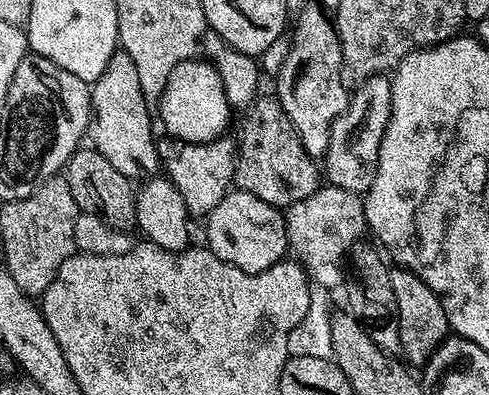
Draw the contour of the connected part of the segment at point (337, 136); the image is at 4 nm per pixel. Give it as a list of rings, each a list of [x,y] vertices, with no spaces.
[[[386,74],[370,75],[350,92],[347,108],[333,121],[329,149],[321,171],[326,182],[337,189],[365,193],[373,185],[379,160],[381,137],[391,116],[391,81]]]

